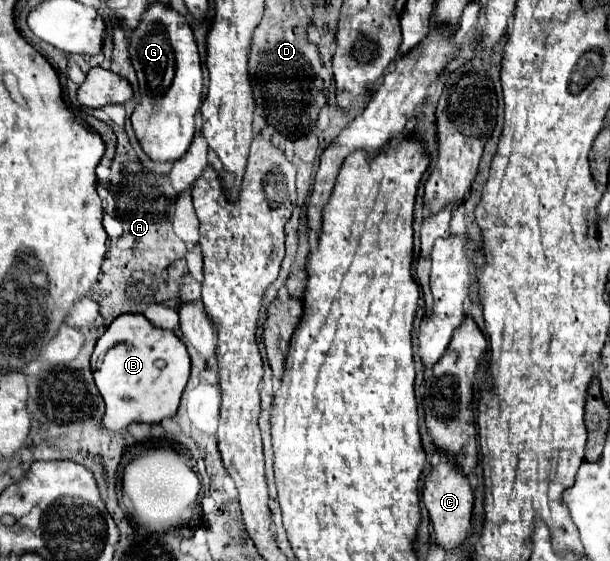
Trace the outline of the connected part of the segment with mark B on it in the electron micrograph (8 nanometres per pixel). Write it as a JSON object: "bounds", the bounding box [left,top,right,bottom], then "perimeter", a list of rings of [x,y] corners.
{"bounds":[92,313,190,431],"perimeter":[[[124,313],[116,317],[106,333],[98,339],[92,355],[92,371],[106,403],[104,425],[112,431],[124,431],[134,421],[160,423],[164,417],[172,417],[176,413],[190,375],[190,355],[186,353],[186,345],[176,337],[174,331],[152,325],[140,313]]]}

